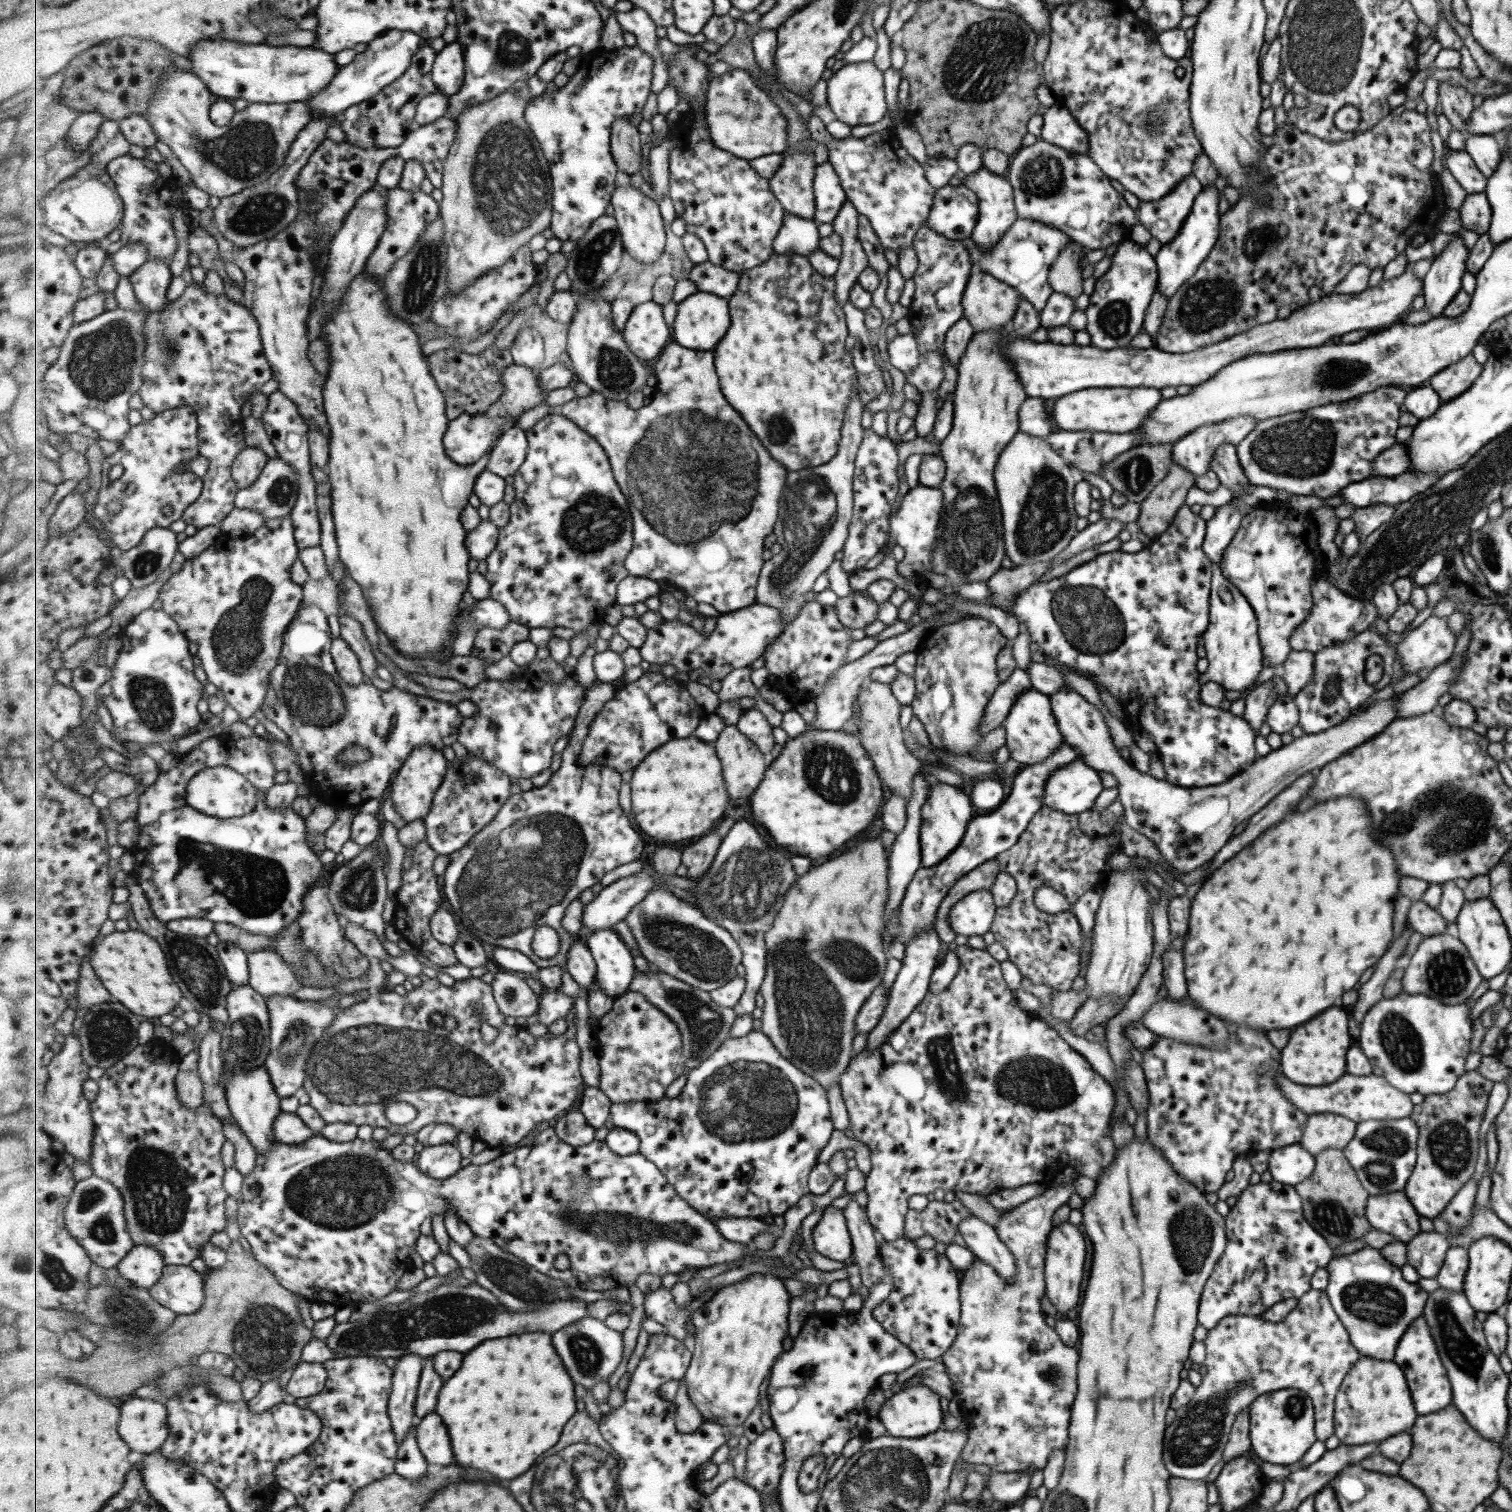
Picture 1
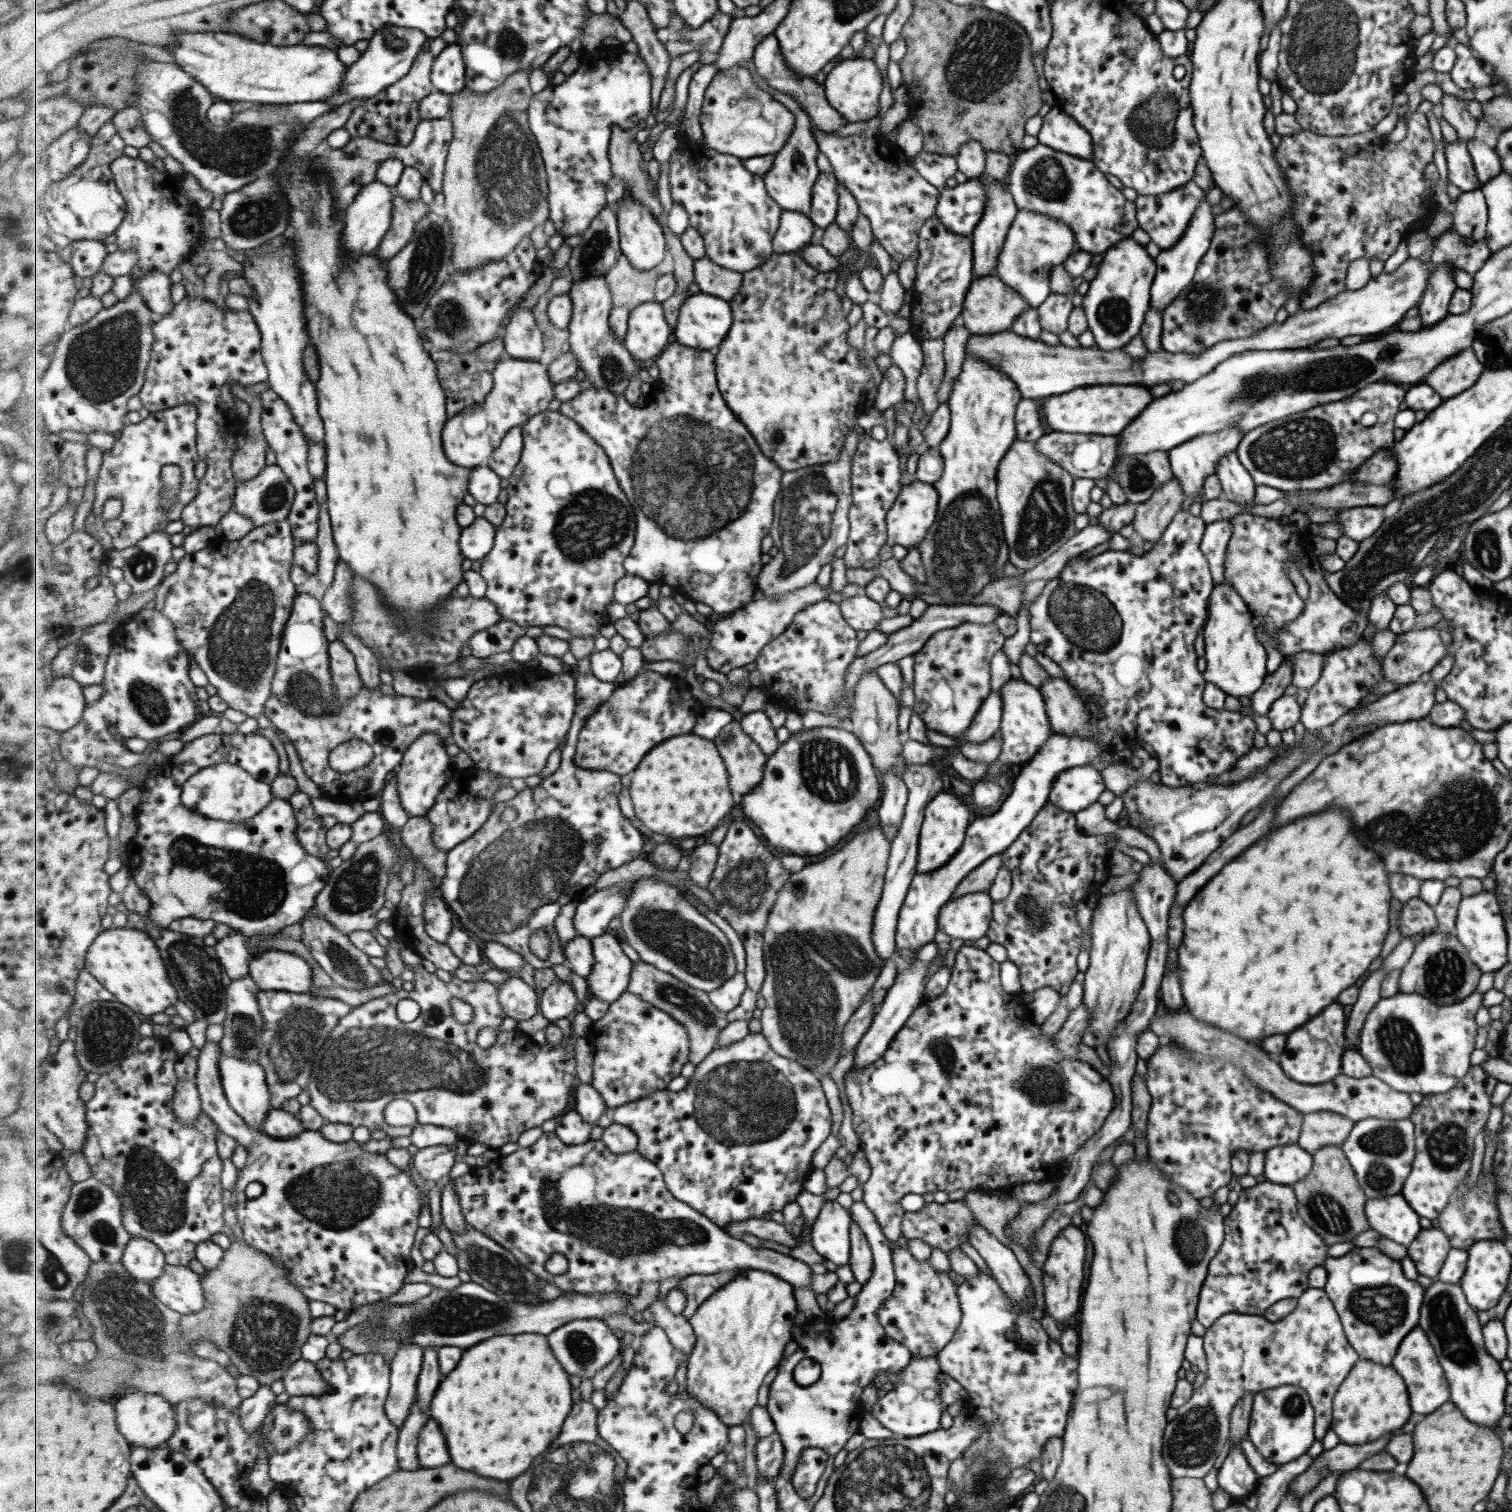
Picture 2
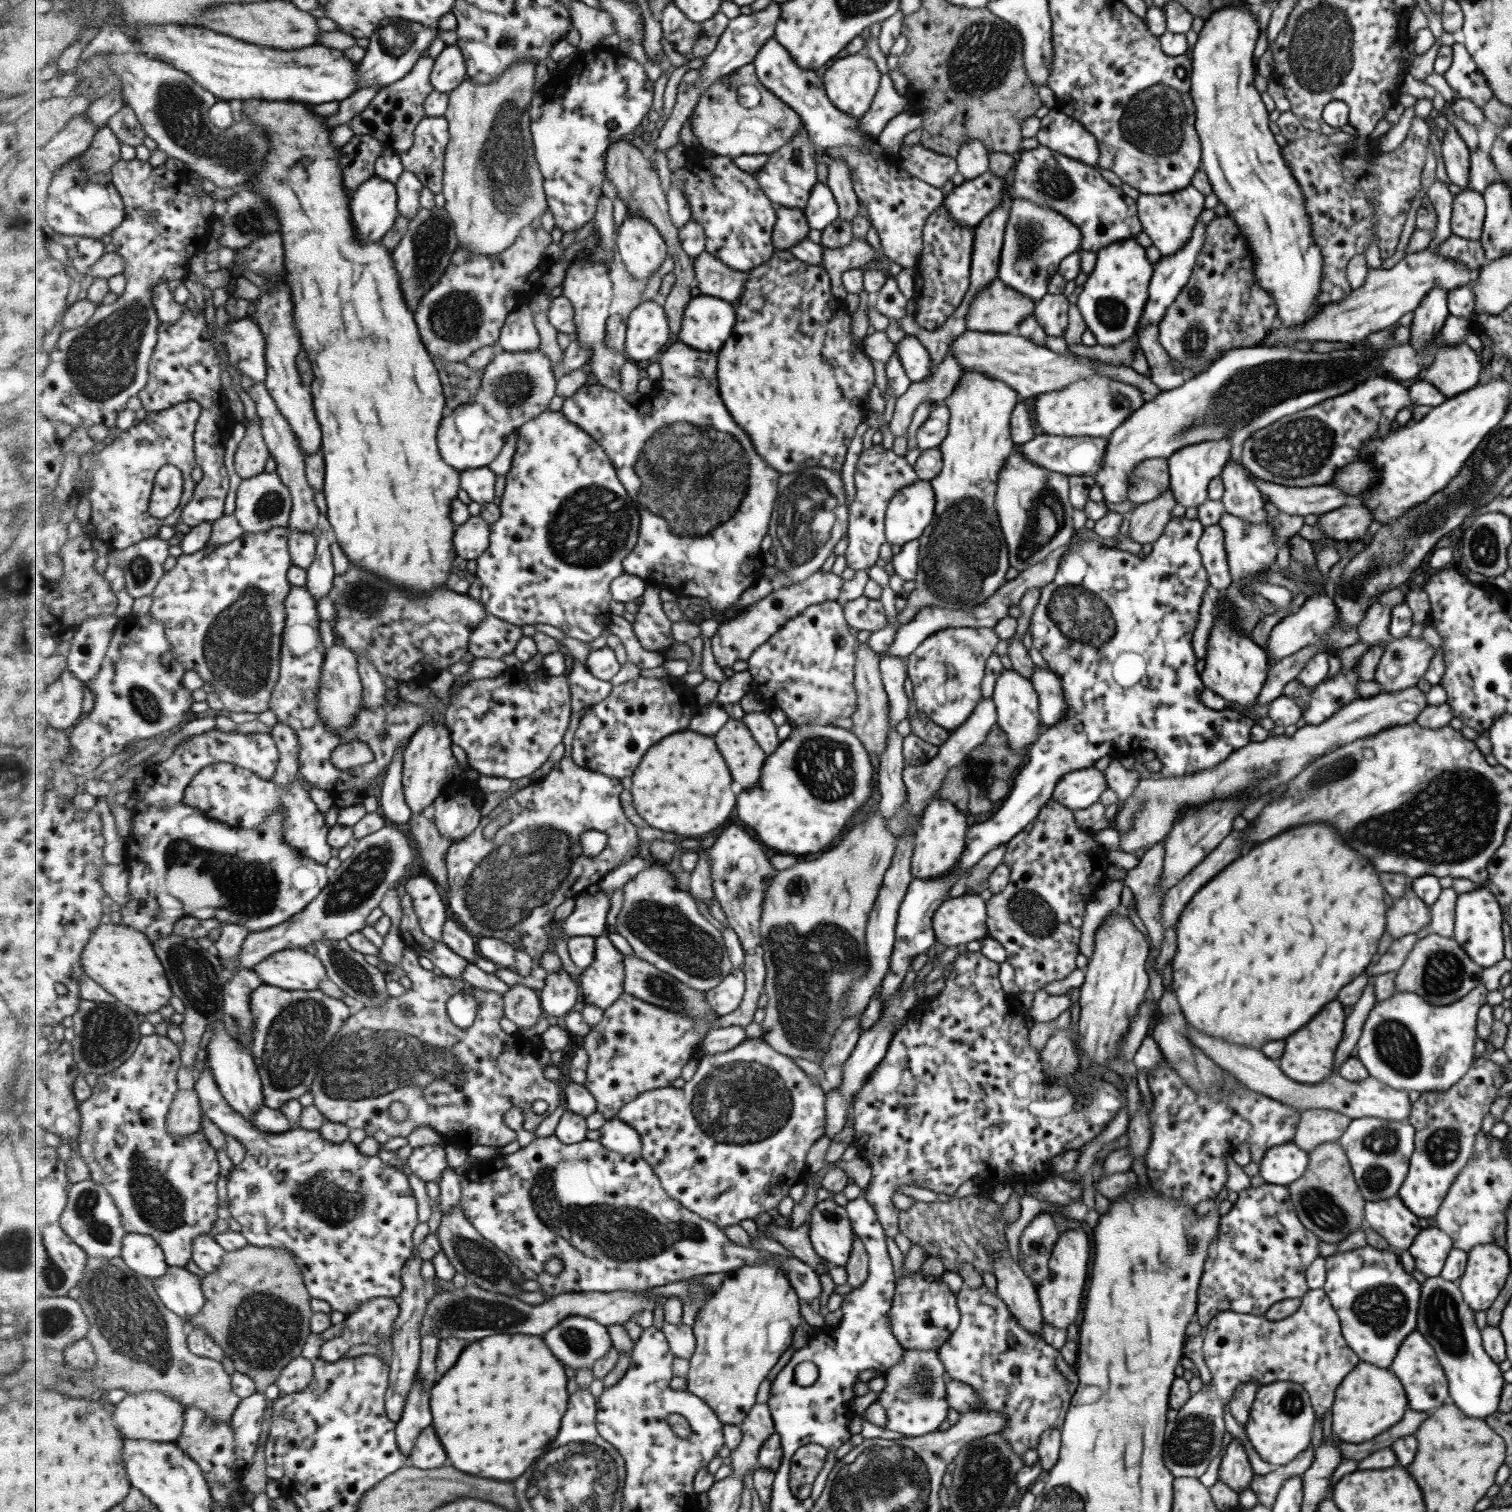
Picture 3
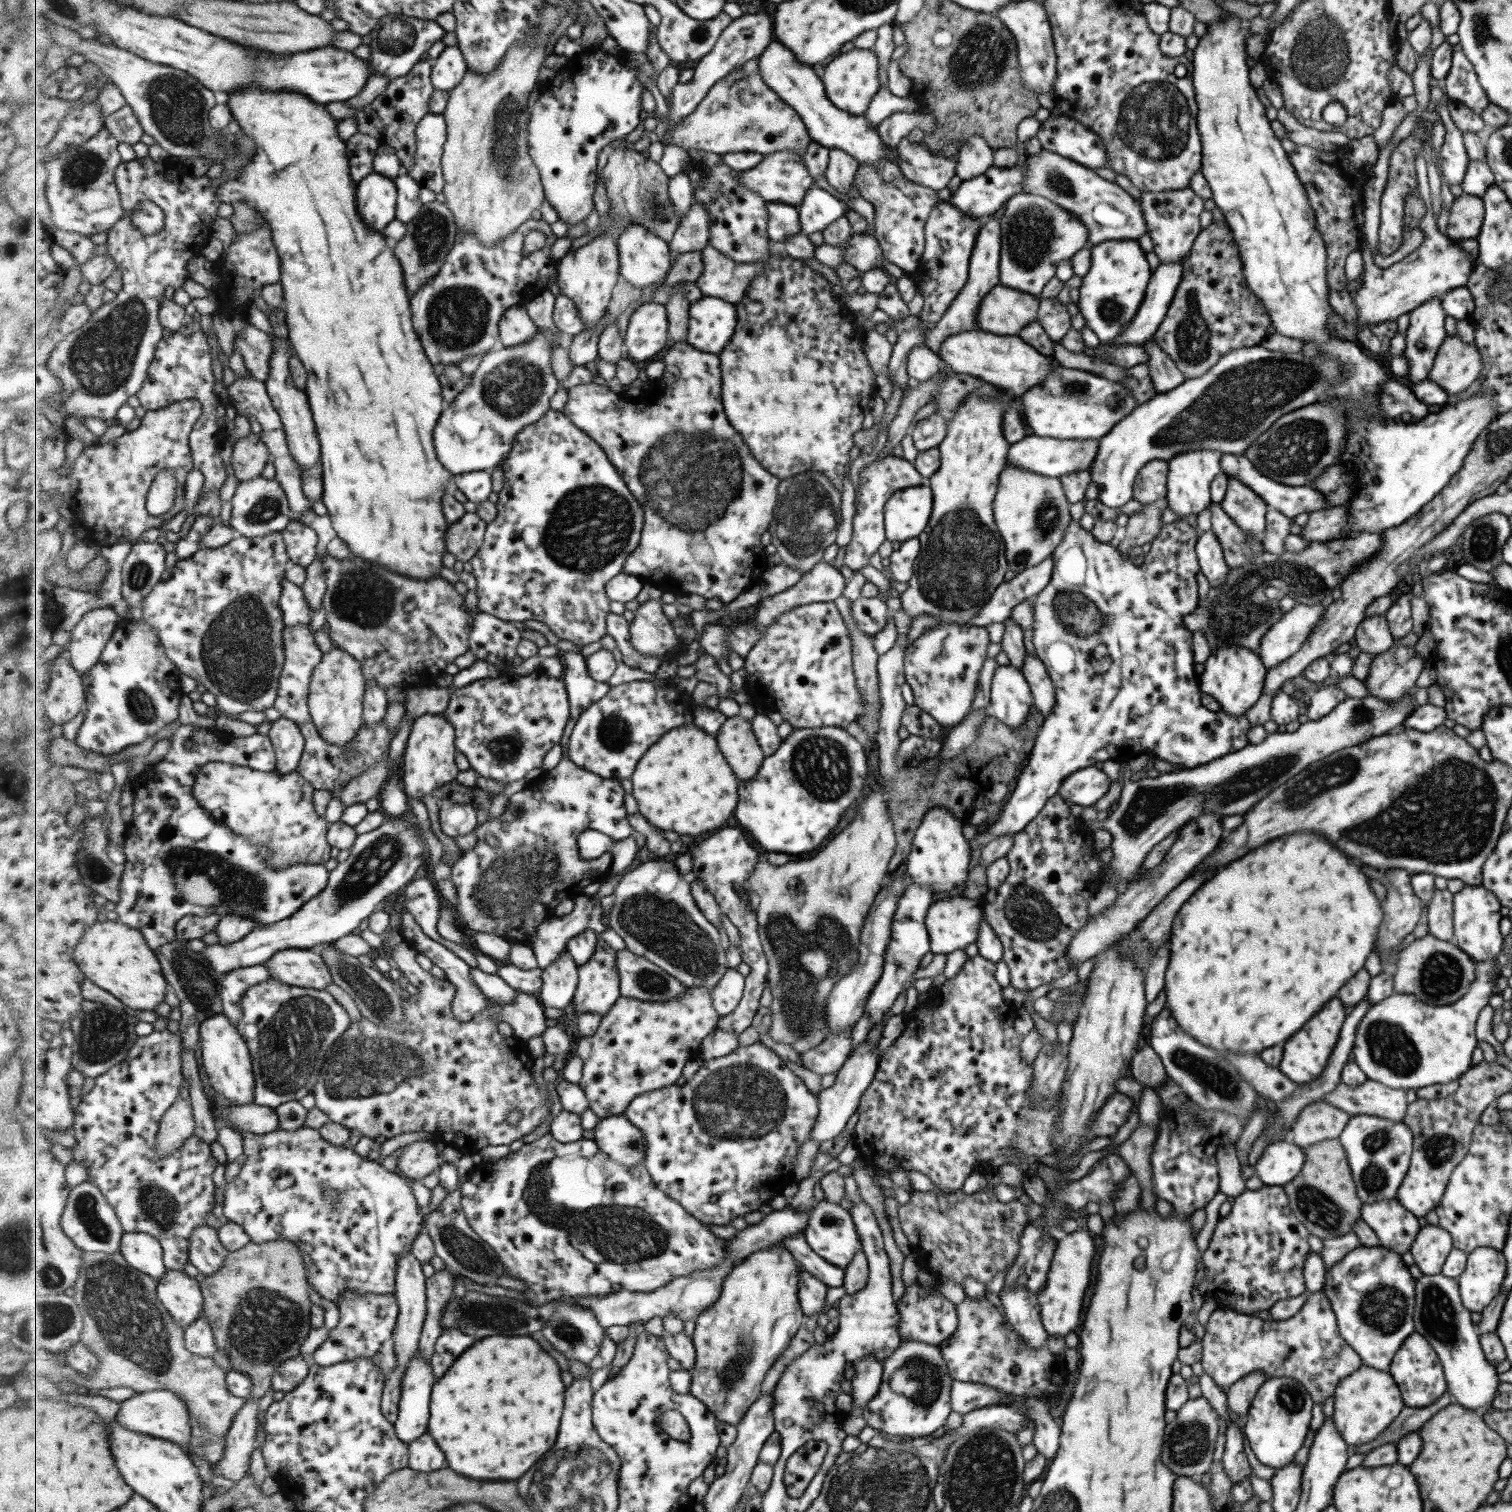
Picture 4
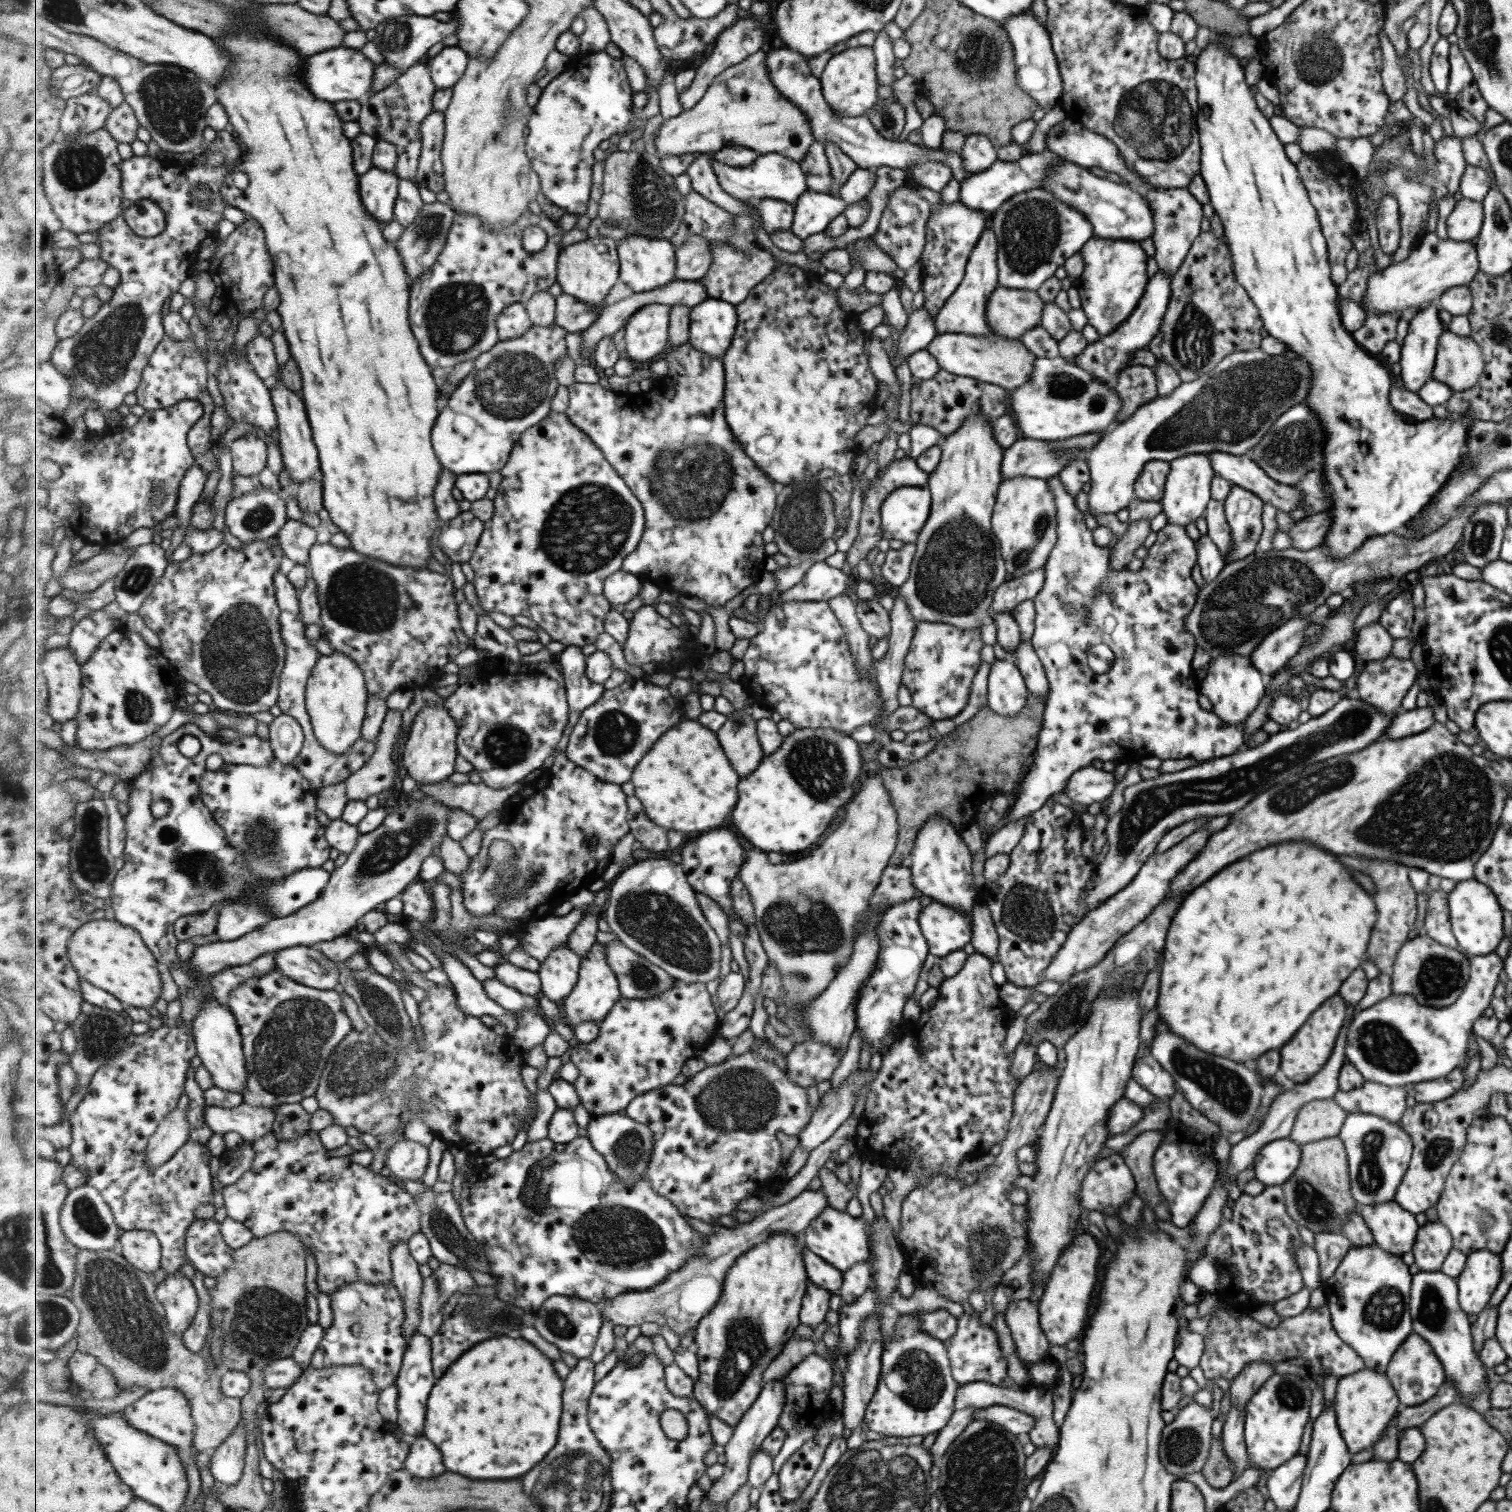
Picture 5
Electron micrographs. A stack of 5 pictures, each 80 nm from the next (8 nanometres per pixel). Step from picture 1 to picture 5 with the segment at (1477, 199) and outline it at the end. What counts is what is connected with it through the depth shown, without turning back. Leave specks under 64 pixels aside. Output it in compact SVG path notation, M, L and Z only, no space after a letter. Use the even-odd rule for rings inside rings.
M1460 199L1445 220L1448 238L1457 242L1471 241L1480 231L1482 223L1481 203Z

